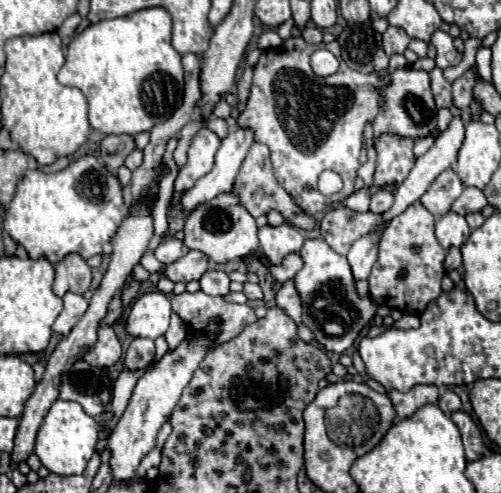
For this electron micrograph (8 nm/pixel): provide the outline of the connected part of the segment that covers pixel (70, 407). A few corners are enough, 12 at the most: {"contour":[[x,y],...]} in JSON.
{"contour":[[54,401],[34,453],[56,475],[78,475],[98,423],[80,403]]}

